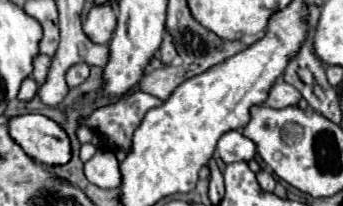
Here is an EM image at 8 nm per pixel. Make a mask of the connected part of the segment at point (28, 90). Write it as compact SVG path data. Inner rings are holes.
M27 78L27 80L21 84L21 90L19 90L19 100L21 100L21 102L29 102L29 100L33 100L33 98L37 96L37 90L39 90L37 82L35 82L33 78Z

